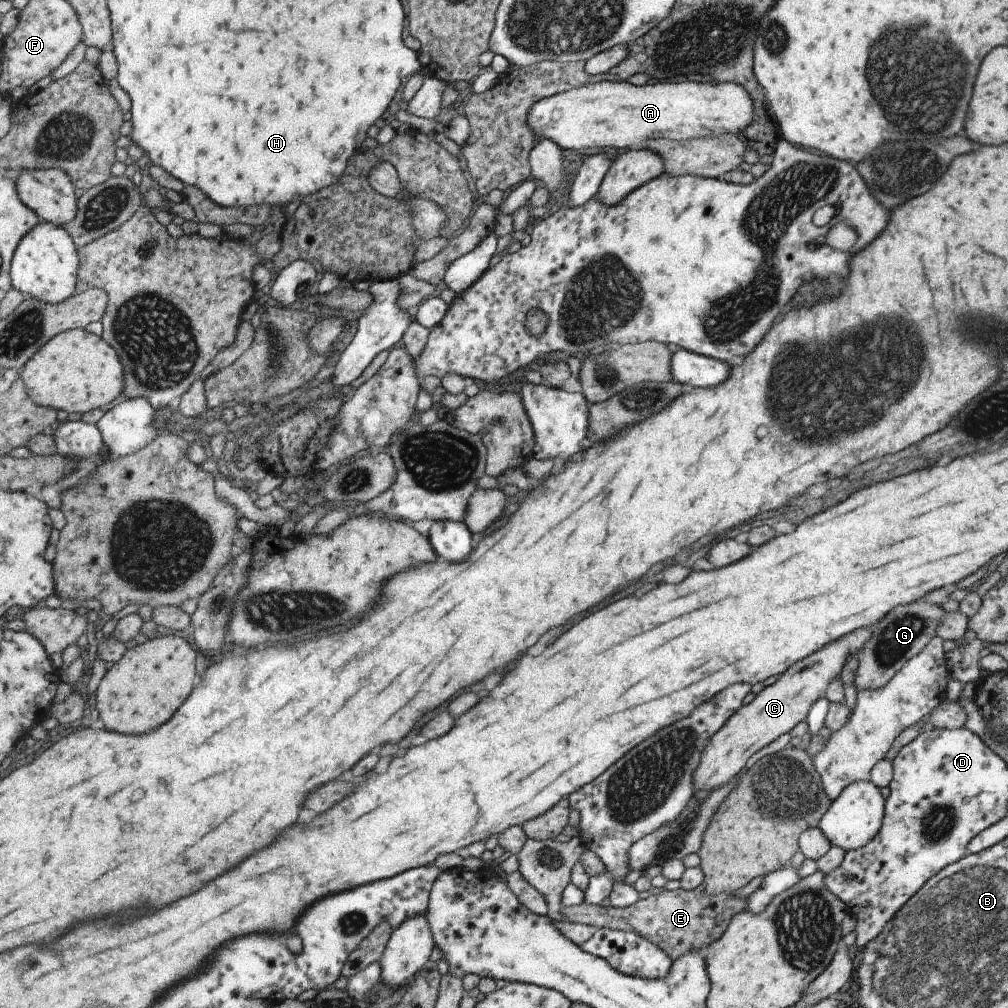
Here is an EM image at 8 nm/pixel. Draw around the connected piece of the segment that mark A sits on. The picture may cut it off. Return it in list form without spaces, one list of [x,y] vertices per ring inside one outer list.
[[[683,80],[683,82],[673,83],[671,81],[655,81],[655,84],[644,84],[642,86],[634,86],[625,81],[600,81],[597,83],[587,83],[580,87],[570,89],[568,91],[555,94],[553,96],[538,100],[530,110],[530,125],[531,128],[540,136],[540,138],[547,138],[553,141],[560,149],[581,150],[581,148],[605,148],[612,154],[620,153],[625,150],[639,149],[643,147],[643,142],[652,139],[667,139],[669,141],[680,142],[687,139],[694,139],[697,137],[720,137],[724,134],[737,135],[741,138],[741,133],[750,126],[754,120],[754,104],[749,93],[740,85],[734,82],[725,81],[717,84],[710,84],[709,82],[696,82]]]

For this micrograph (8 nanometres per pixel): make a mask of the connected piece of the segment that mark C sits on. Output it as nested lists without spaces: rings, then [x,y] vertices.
[[[860,628],[823,645],[792,664],[775,682],[764,686],[751,702],[741,705],[711,737],[705,750],[702,750],[700,763],[692,774],[694,792],[717,788],[733,780],[751,754],[755,754],[781,734],[788,733],[797,722],[803,721],[811,705],[817,699],[824,698],[827,685],[840,676],[842,666],[852,655],[857,656],[870,636],[869,628]]]

